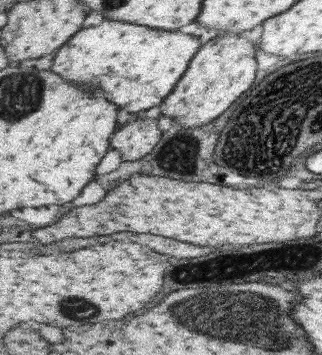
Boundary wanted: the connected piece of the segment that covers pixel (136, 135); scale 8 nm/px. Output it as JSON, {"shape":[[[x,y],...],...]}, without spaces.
{"shape":[[[140,117],[118,129],[110,142],[123,161],[137,161],[154,151],[162,135],[157,119]]]}

